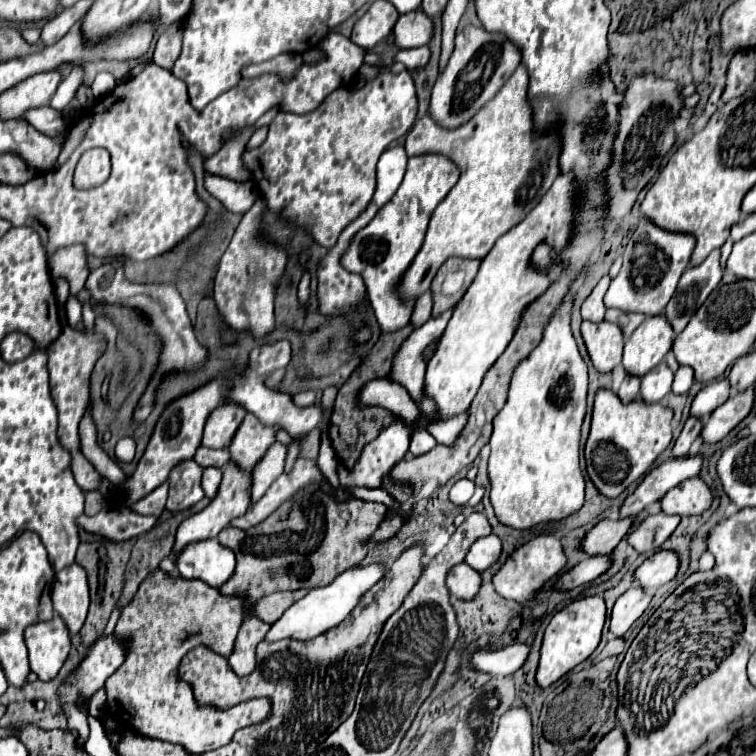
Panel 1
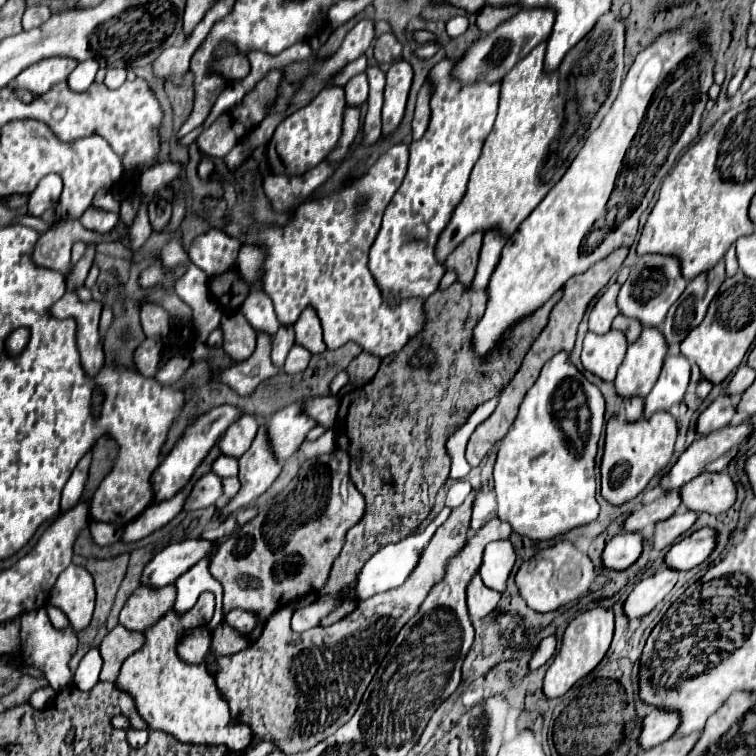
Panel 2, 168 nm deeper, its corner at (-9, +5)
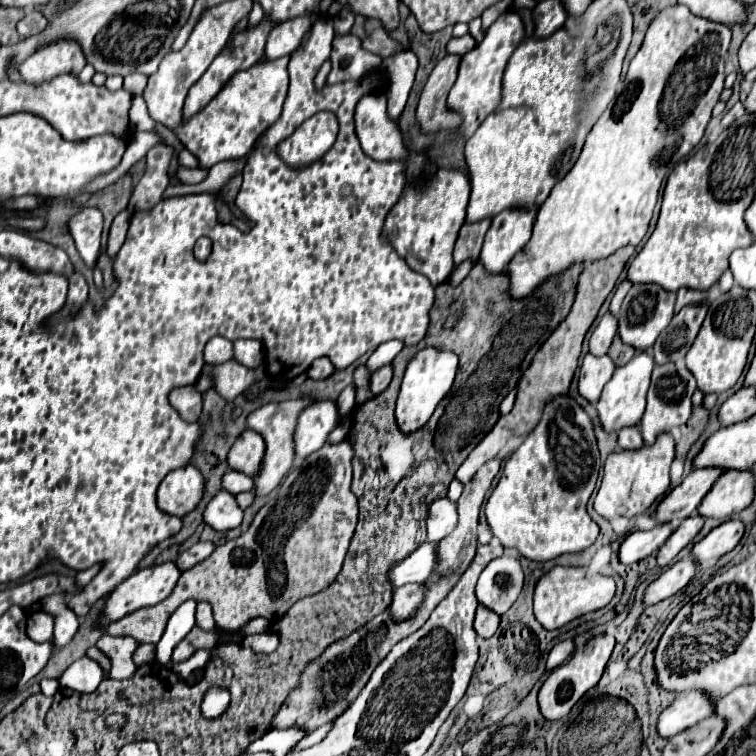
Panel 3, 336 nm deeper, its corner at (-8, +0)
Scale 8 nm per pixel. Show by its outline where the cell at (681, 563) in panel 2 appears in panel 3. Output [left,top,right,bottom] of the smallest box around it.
[693,520,745,564]

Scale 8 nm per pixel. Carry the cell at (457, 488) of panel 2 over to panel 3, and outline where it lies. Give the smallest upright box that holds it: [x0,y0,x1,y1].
[427,498,457,544]

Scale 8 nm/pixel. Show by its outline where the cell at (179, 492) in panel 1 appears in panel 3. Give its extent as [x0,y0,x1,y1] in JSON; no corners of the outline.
[205,490,243,532]

